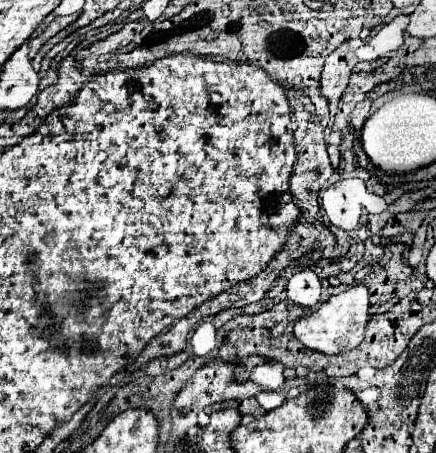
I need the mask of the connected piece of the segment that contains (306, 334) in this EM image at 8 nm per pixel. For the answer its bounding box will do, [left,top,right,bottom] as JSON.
[295,284,369,354]

